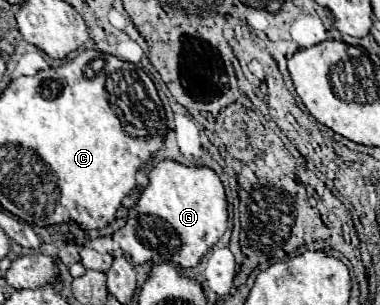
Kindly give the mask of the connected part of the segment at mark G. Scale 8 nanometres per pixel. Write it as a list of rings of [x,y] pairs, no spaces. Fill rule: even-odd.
[[[173,159],[159,161],[149,171],[149,185],[135,207],[129,209],[125,227],[111,235],[131,255],[133,263],[171,261],[195,267],[201,257],[223,237],[227,225],[227,199],[219,175],[211,167],[183,165]]]

